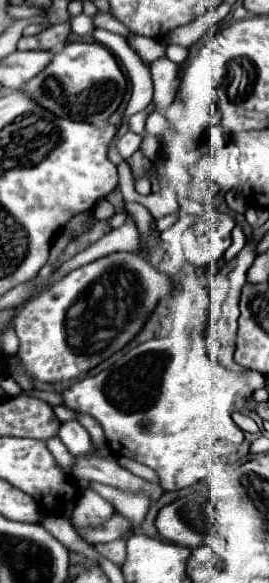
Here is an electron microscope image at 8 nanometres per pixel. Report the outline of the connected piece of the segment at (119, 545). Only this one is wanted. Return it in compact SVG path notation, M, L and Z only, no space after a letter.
M125 533L121 535L119 539L111 541L111 543L103 543L103 545L93 545L101 555L105 555L107 559L111 559L113 563L117 565L123 565L125 561L125 555L127 555L127 539L131 537L131 533Z

